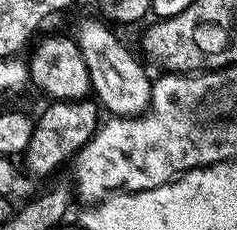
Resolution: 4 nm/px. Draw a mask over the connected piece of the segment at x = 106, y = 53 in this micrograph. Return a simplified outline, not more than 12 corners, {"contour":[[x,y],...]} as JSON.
{"contour":[[103,20],[74,35],[109,116],[143,115],[153,76]]}

